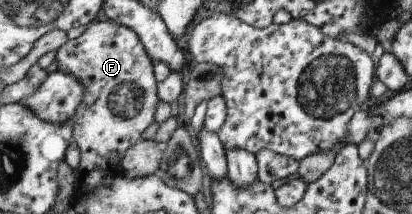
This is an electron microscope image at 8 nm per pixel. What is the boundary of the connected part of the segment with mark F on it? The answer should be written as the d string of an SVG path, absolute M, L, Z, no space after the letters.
M107 21L89 23L77 38L67 39L57 50L52 68L71 74L83 84L79 104L73 113L72 138L79 150L79 163L74 170L76 197L98 188L99 182L115 175L124 152L130 145L141 140L141 132L151 124L157 106L157 82L153 74L153 61L145 52L139 37L122 24Z

